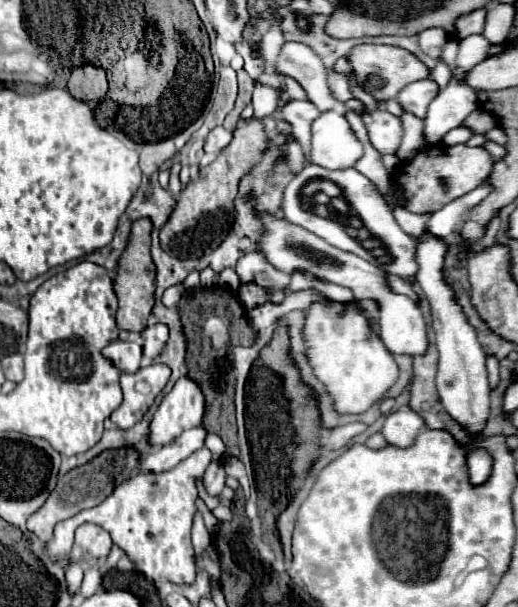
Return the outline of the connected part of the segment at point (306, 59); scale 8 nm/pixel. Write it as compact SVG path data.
M293 41L283 43L275 69L277 73L289 75L297 83L301 83L307 99L315 103L319 111L329 111L337 107L337 99L327 87L327 69L309 45Z

